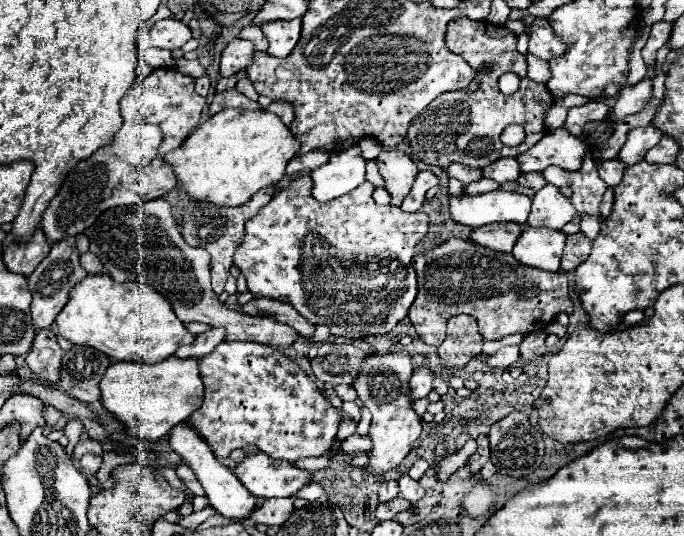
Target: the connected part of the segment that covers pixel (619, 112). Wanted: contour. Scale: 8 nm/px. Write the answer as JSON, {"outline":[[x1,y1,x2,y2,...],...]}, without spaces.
{"outline":[[643,79,633,87,625,87,621,89,621,93,615,97,615,107,609,113,609,119,619,121,625,115,633,115,637,111,641,111,649,99,651,99,651,79]]}

